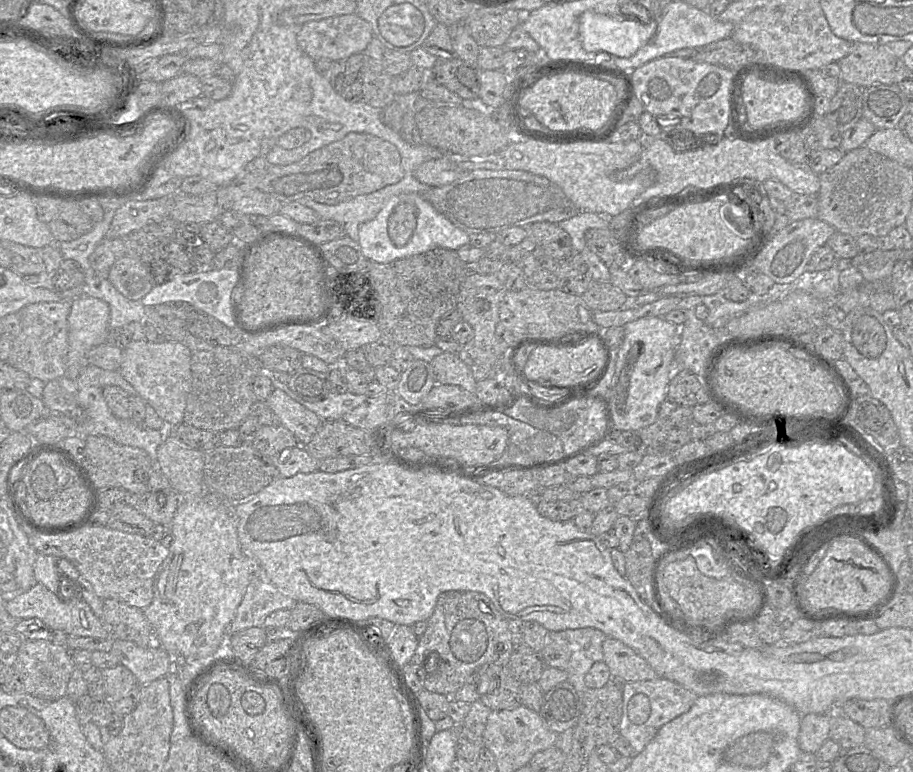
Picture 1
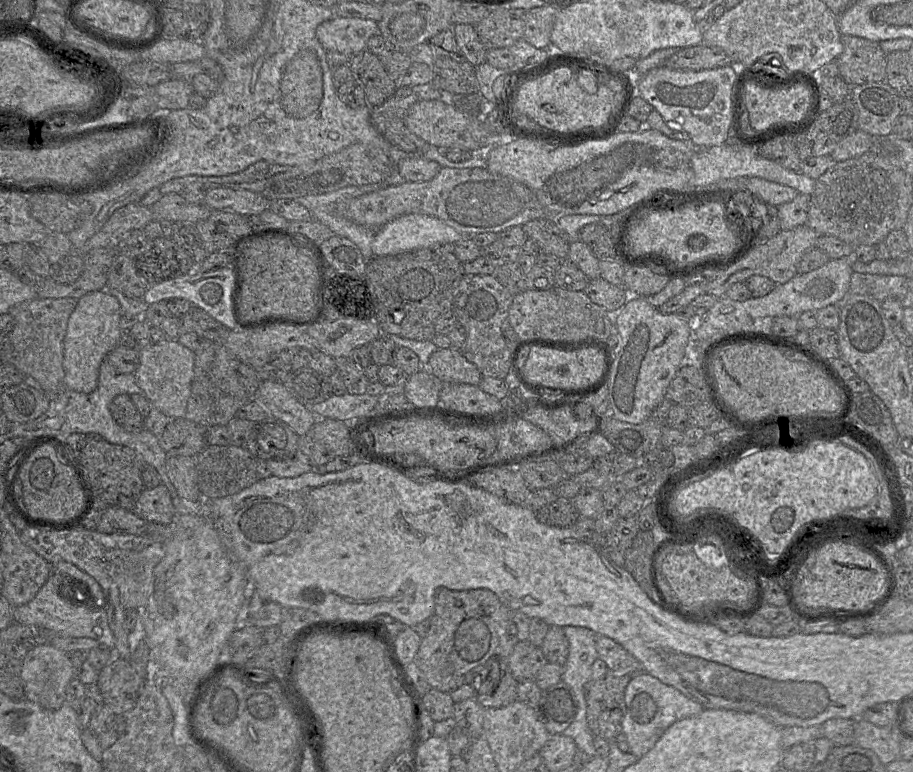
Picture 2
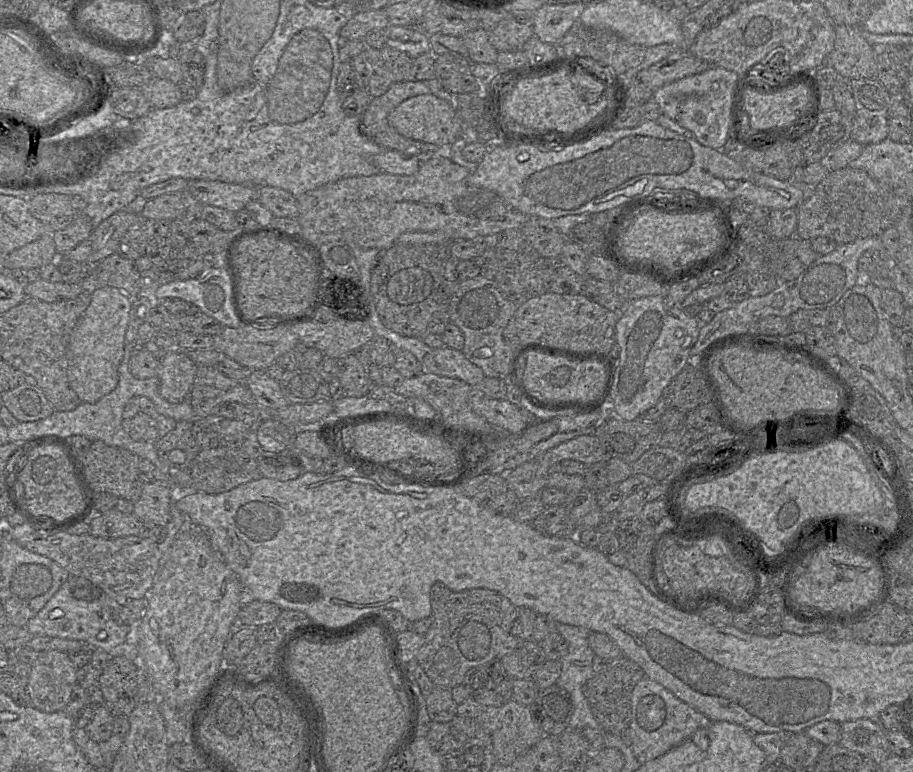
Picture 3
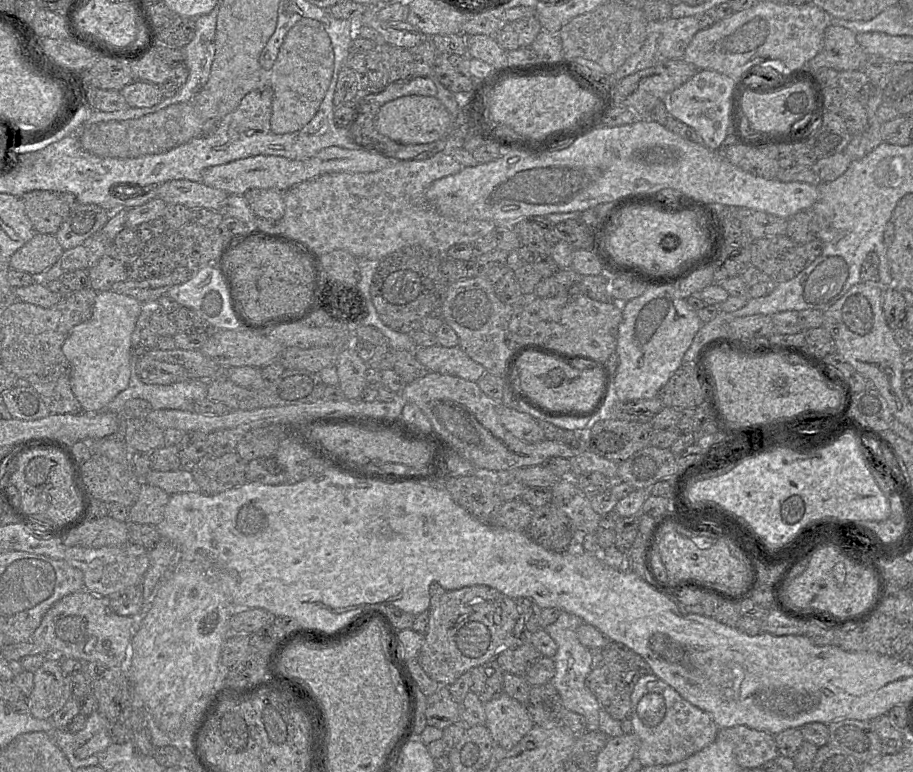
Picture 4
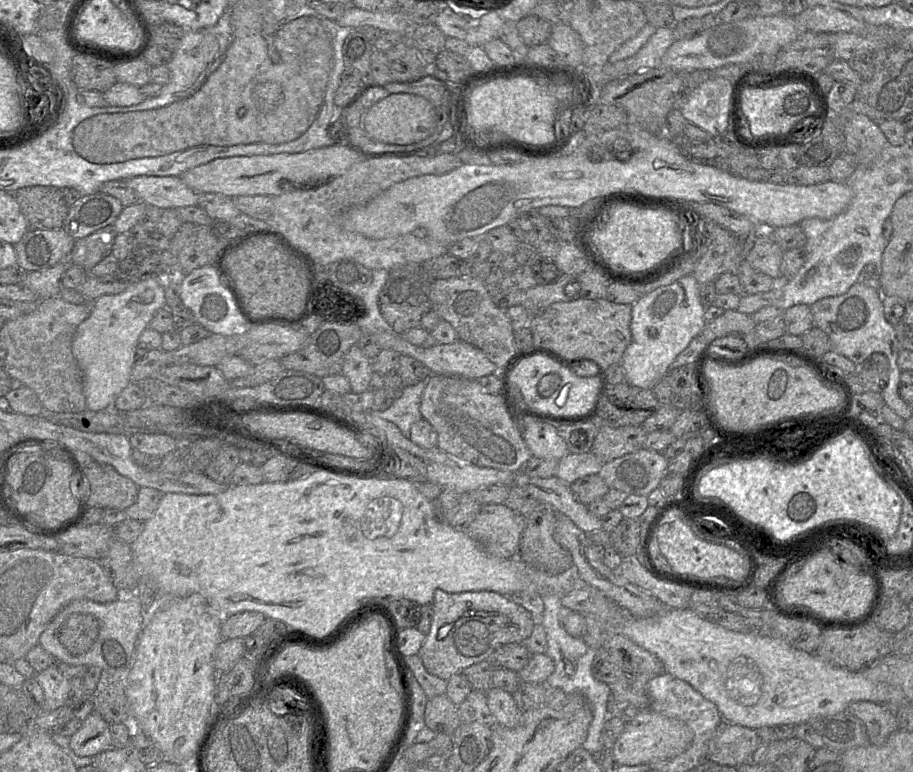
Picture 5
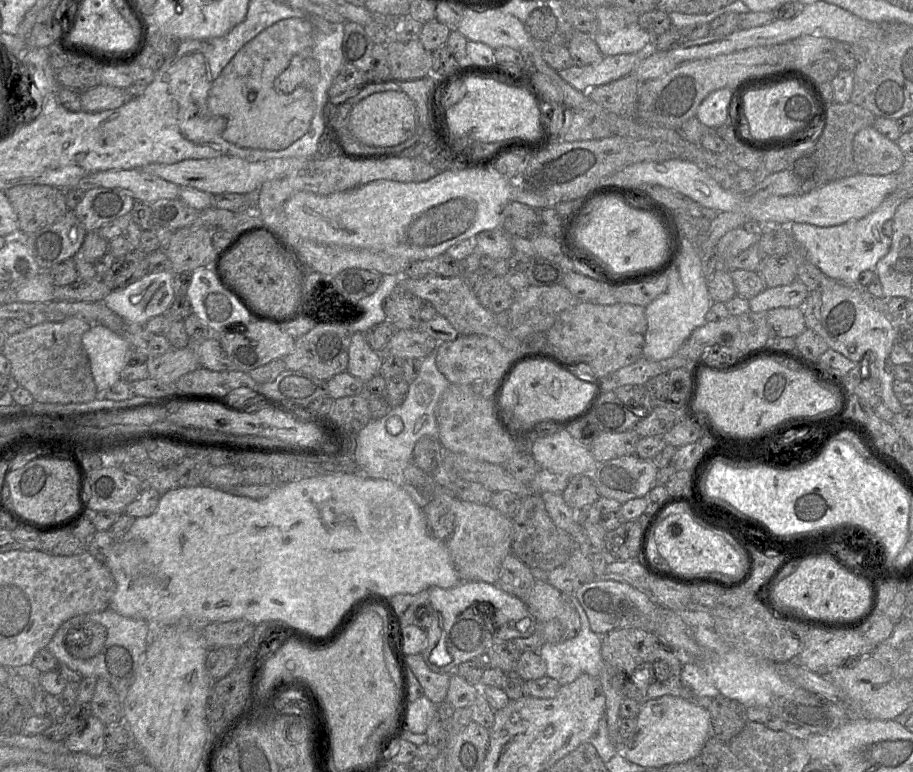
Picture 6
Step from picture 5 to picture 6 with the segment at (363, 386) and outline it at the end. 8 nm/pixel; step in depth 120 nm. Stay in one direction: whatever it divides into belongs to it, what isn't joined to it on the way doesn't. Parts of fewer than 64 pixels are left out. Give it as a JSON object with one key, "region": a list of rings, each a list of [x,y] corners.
{"region":[[[354,333],[349,346],[347,372],[366,383],[379,374],[381,363],[382,355],[370,347],[364,334]]]}

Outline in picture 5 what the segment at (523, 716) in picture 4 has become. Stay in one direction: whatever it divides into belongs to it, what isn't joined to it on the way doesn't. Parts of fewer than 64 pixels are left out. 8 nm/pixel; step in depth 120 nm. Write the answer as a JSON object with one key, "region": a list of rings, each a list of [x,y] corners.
{"region":[[[492,688],[486,693],[486,698],[496,724],[513,728],[520,723],[523,711],[517,706],[512,694]]]}

